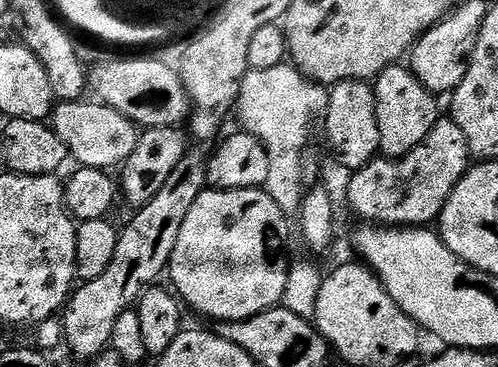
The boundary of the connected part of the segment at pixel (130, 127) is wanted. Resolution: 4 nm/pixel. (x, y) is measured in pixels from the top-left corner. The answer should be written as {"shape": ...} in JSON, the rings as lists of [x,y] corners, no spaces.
{"shape":[[[80,101],[57,104],[50,117],[50,125],[64,145],[67,156],[71,160],[73,157],[77,161],[75,163],[77,166],[93,171],[105,171],[104,169],[112,169],[115,165],[116,168],[123,166],[126,158],[134,151],[134,147],[141,144],[142,141],[142,137],[136,134],[137,122],[133,121],[131,117],[118,115],[116,111],[108,109],[106,106],[81,103]]]}

